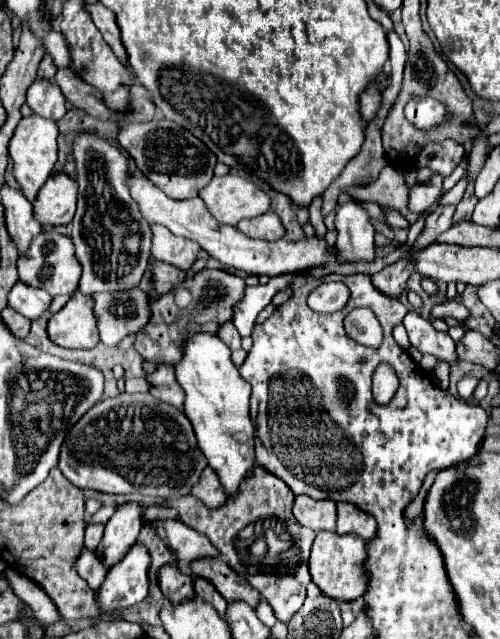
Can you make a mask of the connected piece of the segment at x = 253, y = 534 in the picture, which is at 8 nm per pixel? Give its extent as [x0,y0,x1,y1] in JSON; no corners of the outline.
[162,465,317,623]

